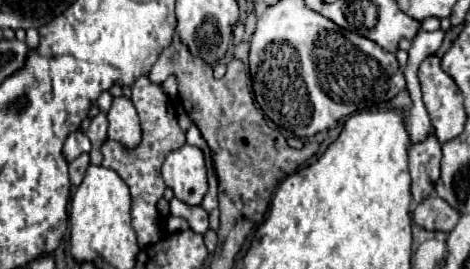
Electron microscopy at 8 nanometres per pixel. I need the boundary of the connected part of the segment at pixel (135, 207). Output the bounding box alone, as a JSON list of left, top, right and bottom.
[101,76,187,246]

